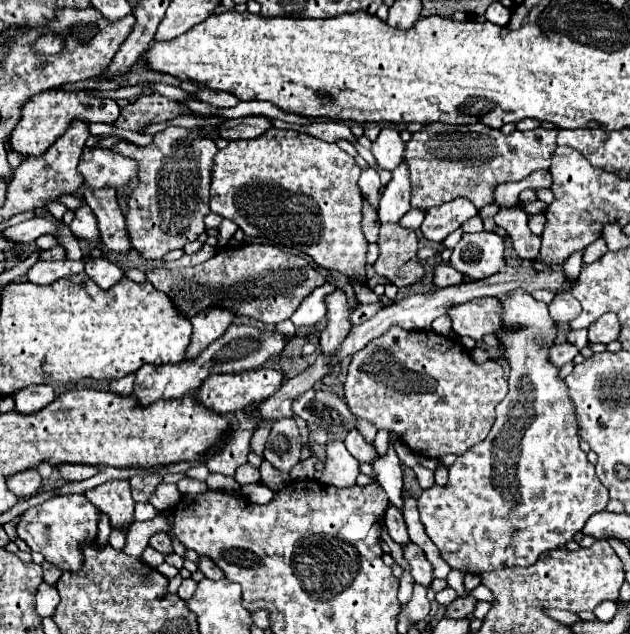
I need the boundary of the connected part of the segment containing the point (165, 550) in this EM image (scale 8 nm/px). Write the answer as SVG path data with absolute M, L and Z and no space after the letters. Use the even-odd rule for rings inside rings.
M155 533L155 535L151 537L149 545L151 545L153 549L161 551L163 555L169 555L169 553L173 553L173 545L171 545L169 537L165 537L165 533Z

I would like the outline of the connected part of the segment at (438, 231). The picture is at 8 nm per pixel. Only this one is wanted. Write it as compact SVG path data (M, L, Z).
M455 199L443 205L437 205L433 209L425 211L425 219L421 223L421 233L425 239L433 243L443 243L449 233L459 229L467 219L475 217L477 209L471 201Z

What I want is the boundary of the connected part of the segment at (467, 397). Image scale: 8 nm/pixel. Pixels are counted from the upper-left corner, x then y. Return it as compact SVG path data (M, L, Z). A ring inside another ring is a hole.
M393 327L389 333L383 333L353 355L343 383L343 393L347 405L357 417L371 421L377 429L395 431L415 455L439 459L449 453L463 455L489 435L495 421L495 407L507 393L507 381L503 367L495 359L477 365L461 343L451 337L443 337L433 331L405 331L401 327Z

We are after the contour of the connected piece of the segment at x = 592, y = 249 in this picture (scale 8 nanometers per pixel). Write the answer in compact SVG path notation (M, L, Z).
M599 238L584 250L583 263L593 263L599 260L607 251L608 247L605 240L603 238Z

